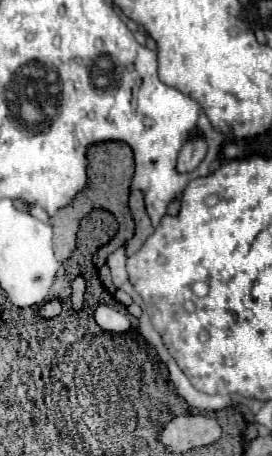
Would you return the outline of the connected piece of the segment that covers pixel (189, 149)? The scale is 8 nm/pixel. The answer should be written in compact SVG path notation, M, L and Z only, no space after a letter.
M195 137L195 139L189 139L181 153L179 153L179 159L177 159L177 171L181 173L189 173L193 169L197 169L197 165L205 159L207 155L207 141L203 137Z

